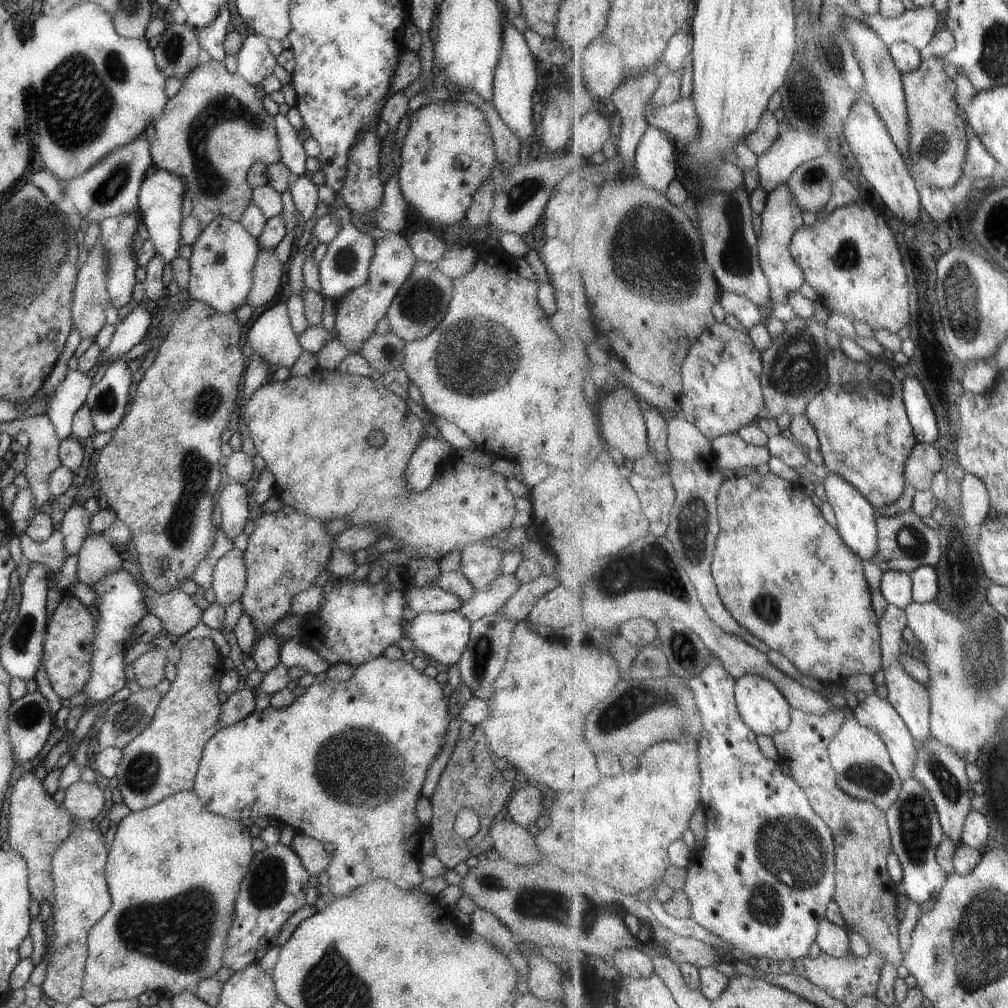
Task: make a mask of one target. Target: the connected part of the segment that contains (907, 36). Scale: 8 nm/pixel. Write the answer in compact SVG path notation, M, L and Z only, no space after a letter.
M918 7L905 11L899 18L890 19L880 12L862 16L862 21L890 48L895 43L912 44L918 51L930 48L933 38L943 25L933 7Z

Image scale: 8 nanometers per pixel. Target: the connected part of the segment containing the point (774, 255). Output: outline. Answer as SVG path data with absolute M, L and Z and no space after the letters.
M787 184L769 193L765 210L761 214L761 230L758 237L760 263L769 281L770 295L775 303L788 304L788 296L791 292L798 291L806 281L802 268L791 254L793 235L804 225L802 210Z

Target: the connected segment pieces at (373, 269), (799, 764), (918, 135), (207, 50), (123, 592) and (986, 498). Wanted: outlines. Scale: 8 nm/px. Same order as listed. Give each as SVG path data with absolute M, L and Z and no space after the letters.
M389 233L378 239L374 239L374 247L371 262L368 266L366 281L357 288L348 290L341 298L333 297L335 302L334 330L337 340L347 349L349 354L358 353L362 342L375 330L377 321L386 314L387 307L397 294L399 287L405 282L416 261L406 240L400 233Z
M847 707L836 710L829 716L817 716L799 709L792 709L792 724L789 730L777 733L773 737L774 746L779 759L783 759L792 770L792 777L796 779L808 794L812 807L832 830L836 843L836 902L847 921L850 931L858 932L865 938L870 948L875 947L887 963L896 967L904 964L905 953L899 946L899 919L897 916L897 884L889 878L887 872L887 858L892 850L892 834L888 825L888 816L875 803L851 798L841 790L838 774L828 751L831 741L840 733L847 713L853 710Z
M935 56L925 58L915 72L902 73L902 81L910 120L909 168L917 183L949 193L965 175L968 153L966 122L957 112L957 84L947 76L943 59Z
M225 3L219 9L216 17L196 33L201 53L204 58L222 61L225 58L224 38L227 34L227 22L229 22L229 11Z
M122 568L118 571L110 571L105 578L97 580L89 585L95 591L95 604L93 614L95 614L94 635L92 642L92 652L90 656L90 673L86 683L82 686L82 692L87 694L89 704L86 710L96 703L107 703L107 697L117 697L125 692L127 680L123 674L123 654L122 648L126 645L133 627L141 620L147 609L143 600L143 594L135 580Z
M973 473L962 482L962 513L968 527L979 526L990 516L991 499L985 482Z

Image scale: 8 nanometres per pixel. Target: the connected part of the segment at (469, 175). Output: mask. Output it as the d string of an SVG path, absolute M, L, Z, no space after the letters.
M461 97L447 98L435 104L412 106L403 122L405 136L399 146L399 168L397 186L407 206L419 212L420 219L448 227L464 220L477 187L490 178L496 158L493 150L491 130L481 110Z

